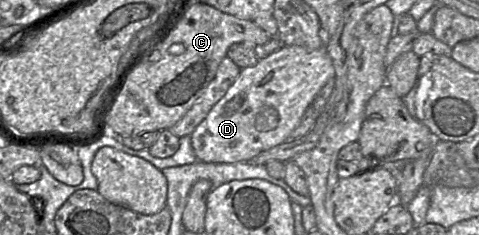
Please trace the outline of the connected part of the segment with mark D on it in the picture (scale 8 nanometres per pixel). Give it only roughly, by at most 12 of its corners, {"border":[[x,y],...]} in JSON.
{"border":[[325,48],[241,69],[191,133],[197,159],[287,141],[334,77]]}

